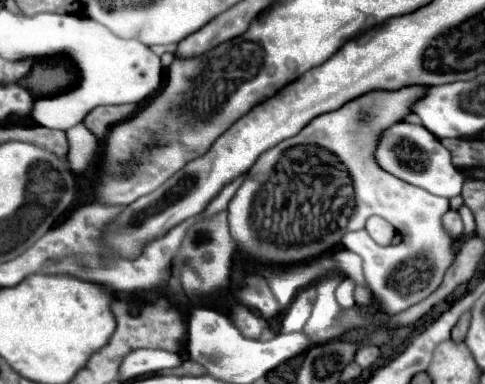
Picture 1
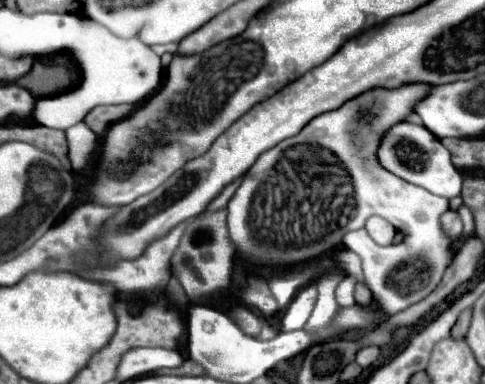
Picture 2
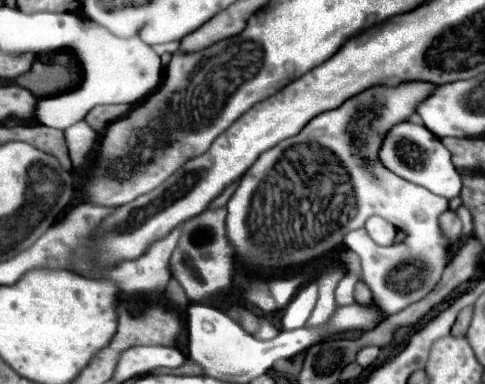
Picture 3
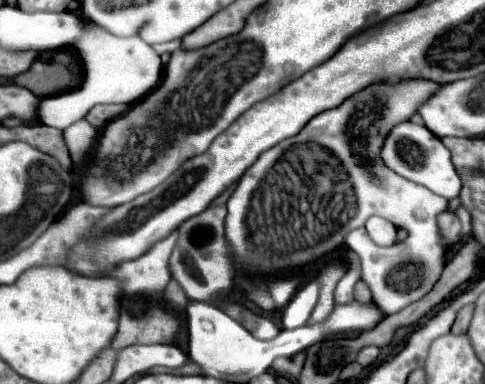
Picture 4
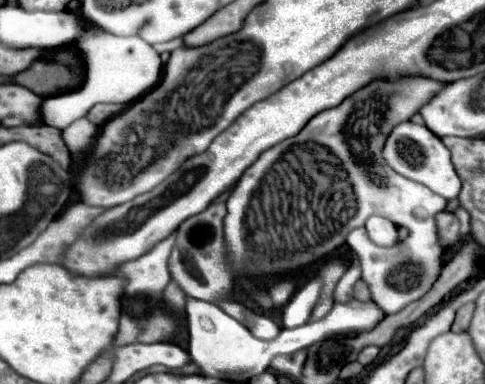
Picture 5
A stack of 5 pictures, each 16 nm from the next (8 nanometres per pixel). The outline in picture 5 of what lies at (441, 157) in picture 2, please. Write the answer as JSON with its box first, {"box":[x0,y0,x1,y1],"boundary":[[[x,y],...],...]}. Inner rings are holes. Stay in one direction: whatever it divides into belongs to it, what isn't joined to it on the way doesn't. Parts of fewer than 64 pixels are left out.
{"box":[382,122,460,200],"boundary":[[[414,122],[398,124],[392,130],[392,134],[388,136],[382,156],[384,156],[386,164],[392,170],[396,170],[400,176],[428,186],[432,192],[444,196],[446,200],[458,197],[460,193],[460,178],[456,174],[456,168],[450,162],[450,152],[442,144],[442,140],[438,136],[434,136],[426,126],[420,126],[420,124],[414,124]]]}

